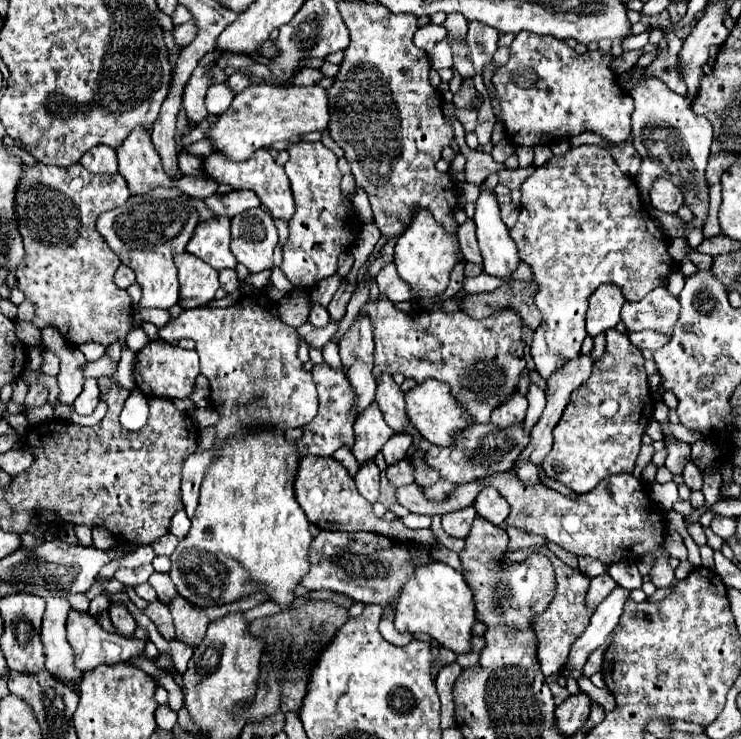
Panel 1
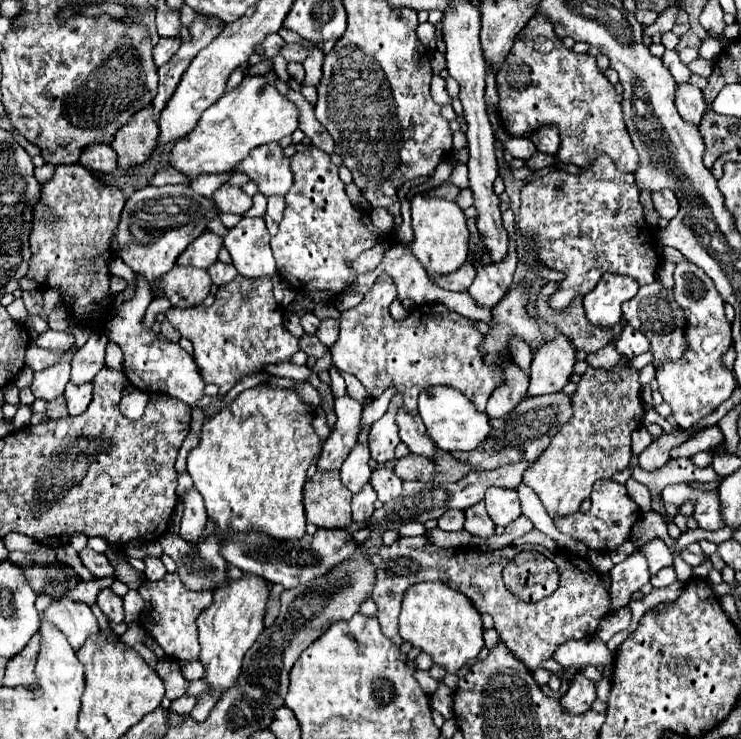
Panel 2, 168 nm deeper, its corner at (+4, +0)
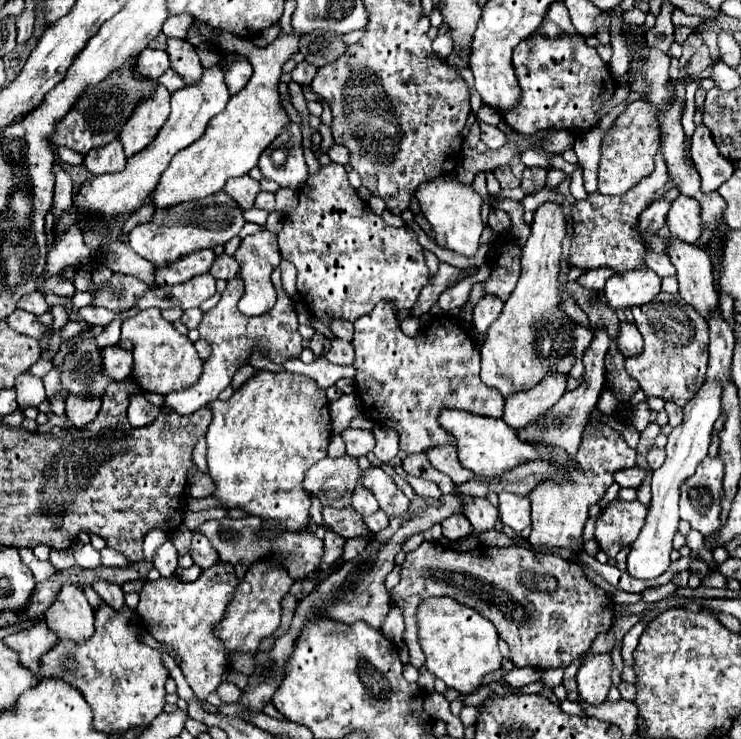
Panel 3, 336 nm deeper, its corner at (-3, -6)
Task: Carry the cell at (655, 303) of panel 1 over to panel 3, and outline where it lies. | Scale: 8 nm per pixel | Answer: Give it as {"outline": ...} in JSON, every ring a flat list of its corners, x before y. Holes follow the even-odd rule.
{"outline":[[660,292,650,304,632,310,634,324,644,336,644,350,638,360,626,360,626,372,640,382,646,396,660,396,682,406,698,392,706,380,706,348,708,328,706,320,690,308,680,294]]}

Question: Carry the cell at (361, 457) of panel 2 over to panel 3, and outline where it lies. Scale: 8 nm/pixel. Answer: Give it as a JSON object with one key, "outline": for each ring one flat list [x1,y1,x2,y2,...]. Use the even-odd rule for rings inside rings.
{"outline":[[360,480,356,484,356,488,352,490,352,506,362,516,368,516,368,514,372,514,372,512,378,510,378,502,376,502,374,494]]}

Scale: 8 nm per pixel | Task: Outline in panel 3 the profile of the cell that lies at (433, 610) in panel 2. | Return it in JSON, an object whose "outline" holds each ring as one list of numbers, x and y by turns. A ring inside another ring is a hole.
{"outline":[[428,598,418,608,418,644,426,654,426,668,446,686,468,694,482,684,482,676,498,670,502,654,498,650,498,632,490,620,462,606,454,598]]}

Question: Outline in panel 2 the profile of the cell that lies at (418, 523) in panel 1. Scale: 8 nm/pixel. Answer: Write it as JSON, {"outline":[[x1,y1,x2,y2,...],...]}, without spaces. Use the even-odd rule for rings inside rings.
{"outline":[[405,522,401,526,401,530,399,530,399,536,421,536,425,532,427,530,425,530,423,524,419,524,419,522]]}

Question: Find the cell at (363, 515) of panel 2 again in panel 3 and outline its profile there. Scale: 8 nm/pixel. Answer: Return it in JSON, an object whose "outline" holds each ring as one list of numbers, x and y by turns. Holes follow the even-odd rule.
{"outline":[[356,536,352,540,346,540,344,544,344,560,352,560,354,556,358,556,362,552,362,548,368,544,368,538,366,536]]}

